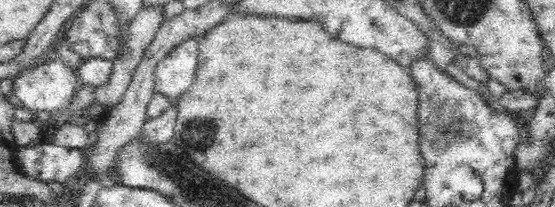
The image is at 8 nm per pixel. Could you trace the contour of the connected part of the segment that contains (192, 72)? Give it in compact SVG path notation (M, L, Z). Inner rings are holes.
M202 36L184 39L158 61L154 71L155 92L176 100L194 84Z

